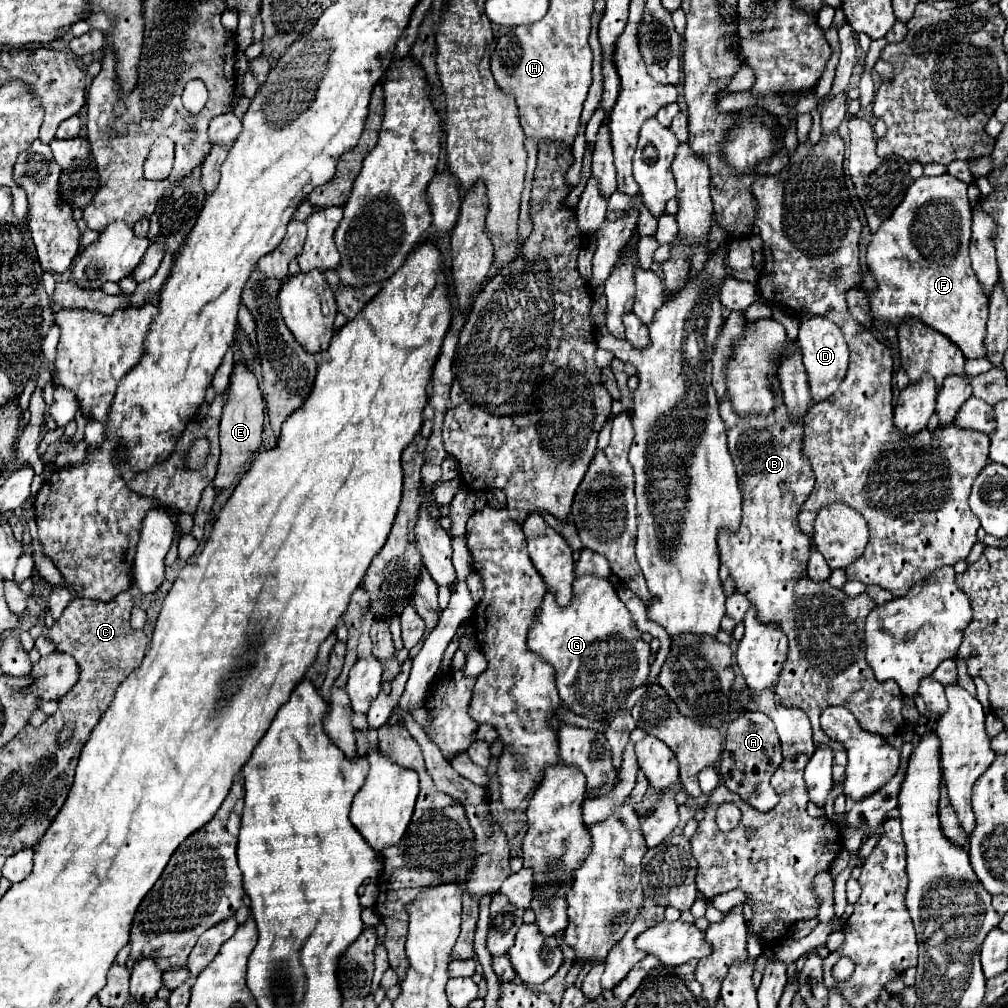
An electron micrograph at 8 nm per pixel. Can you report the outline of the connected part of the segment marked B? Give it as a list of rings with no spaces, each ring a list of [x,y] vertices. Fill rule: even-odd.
[[[778,395],[778,409],[770,413],[770,417],[738,417],[734,409],[730,409],[728,397],[720,401],[720,417],[726,425],[728,449],[734,459],[734,467],[738,473],[738,483],[742,491],[742,523],[738,533],[722,531],[718,535],[720,563],[728,567],[730,577],[734,581],[734,591],[744,595],[754,607],[758,621],[764,625],[776,625],[788,635],[788,659],[782,669],[782,677],[774,687],[776,703],[784,707],[796,707],[806,711],[814,729],[814,745],[830,747],[834,753],[834,785],[840,785],[846,777],[846,751],[838,741],[832,741],[820,729],[820,713],[830,705],[844,705],[854,713],[862,729],[870,733],[878,733],[888,739],[894,733],[902,733],[906,721],[902,717],[902,691],[896,683],[878,683],[872,669],[864,659],[864,621],[870,609],[874,609],[874,601],[860,593],[858,597],[848,597],[840,589],[832,587],[828,581],[812,581],[806,573],[806,561],[810,557],[812,539],[800,531],[798,527],[798,509],[806,501],[808,493],[814,489],[814,471],[810,463],[802,457],[802,425],[790,425],[790,417],[786,417],[786,407],[782,405],[782,395]]]

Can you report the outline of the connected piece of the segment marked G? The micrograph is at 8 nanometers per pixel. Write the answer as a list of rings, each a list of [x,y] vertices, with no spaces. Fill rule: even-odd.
[[[584,575],[574,581],[574,597],[564,609],[556,605],[554,595],[550,591],[546,593],[538,621],[532,625],[526,645],[532,653],[536,653],[540,659],[554,667],[560,699],[570,711],[590,721],[604,721],[620,713],[632,689],[642,685],[650,673],[650,647],[640,639],[640,635],[642,633],[636,629],[628,609],[612,589],[610,581],[602,577]]]

